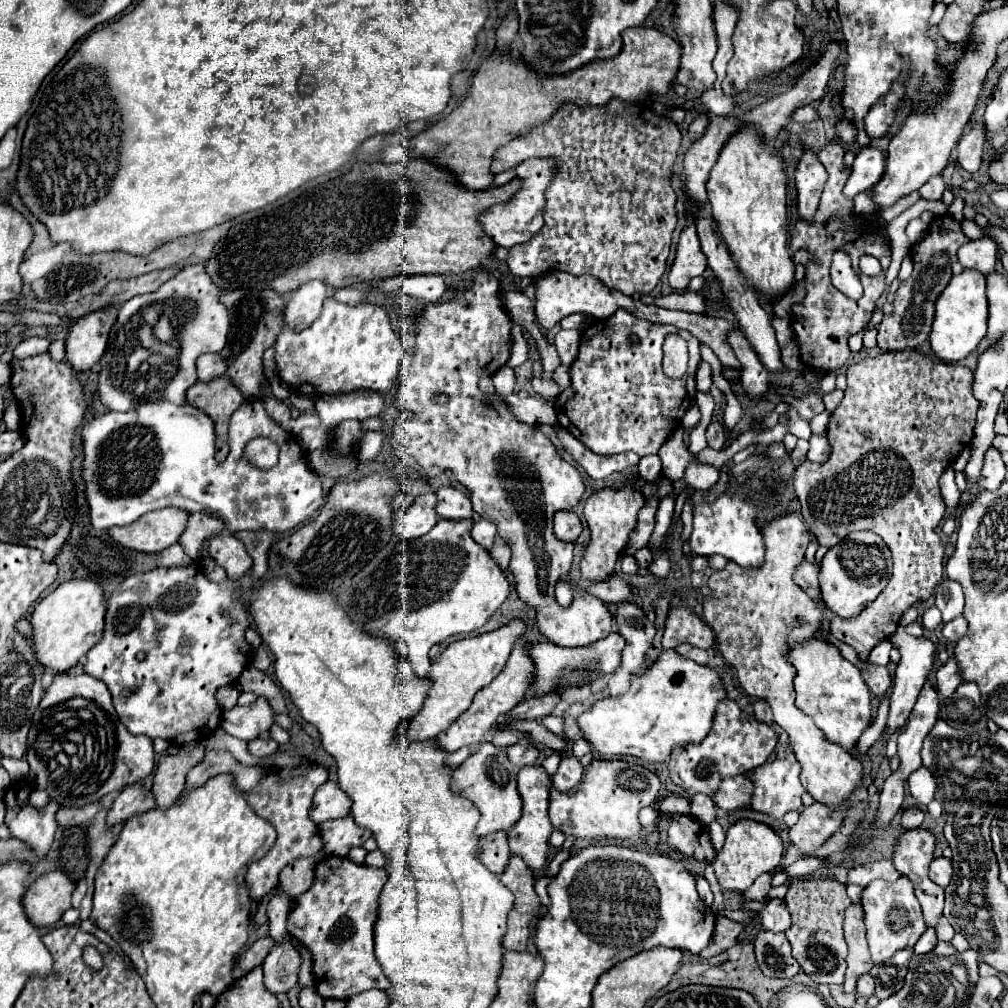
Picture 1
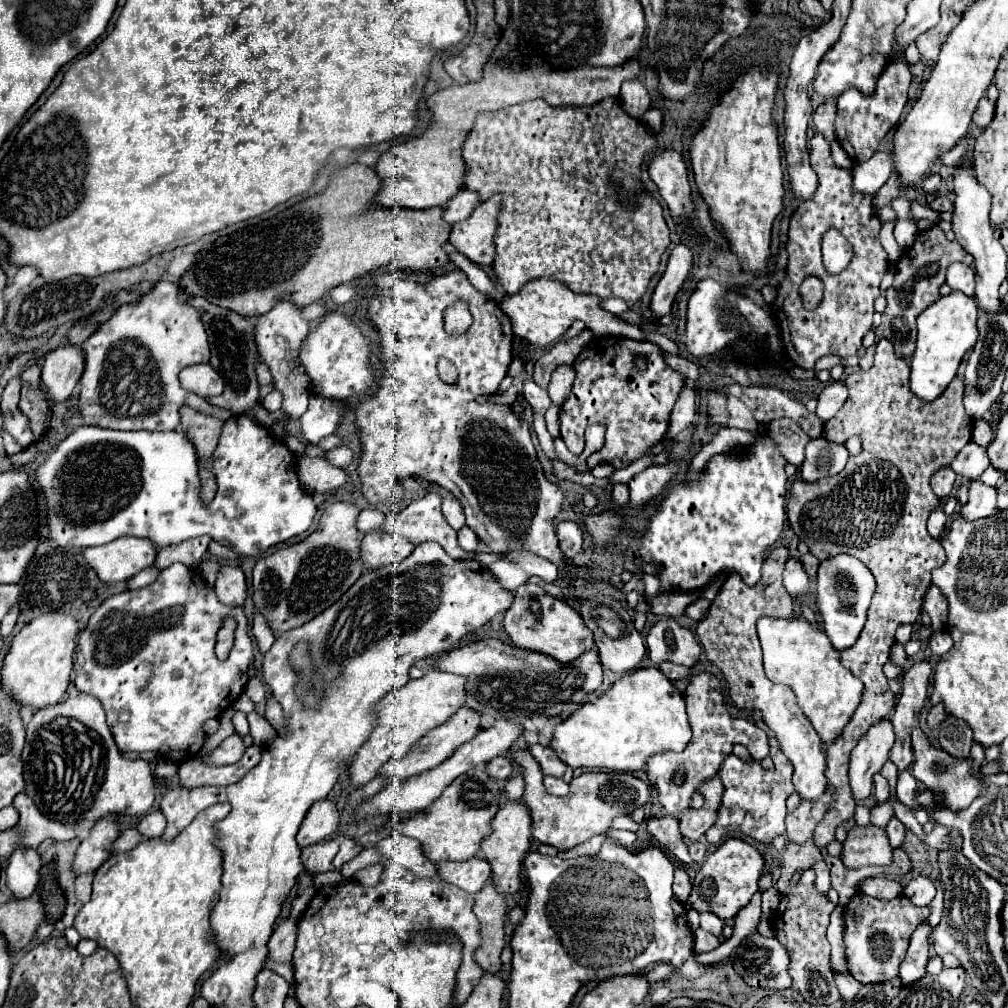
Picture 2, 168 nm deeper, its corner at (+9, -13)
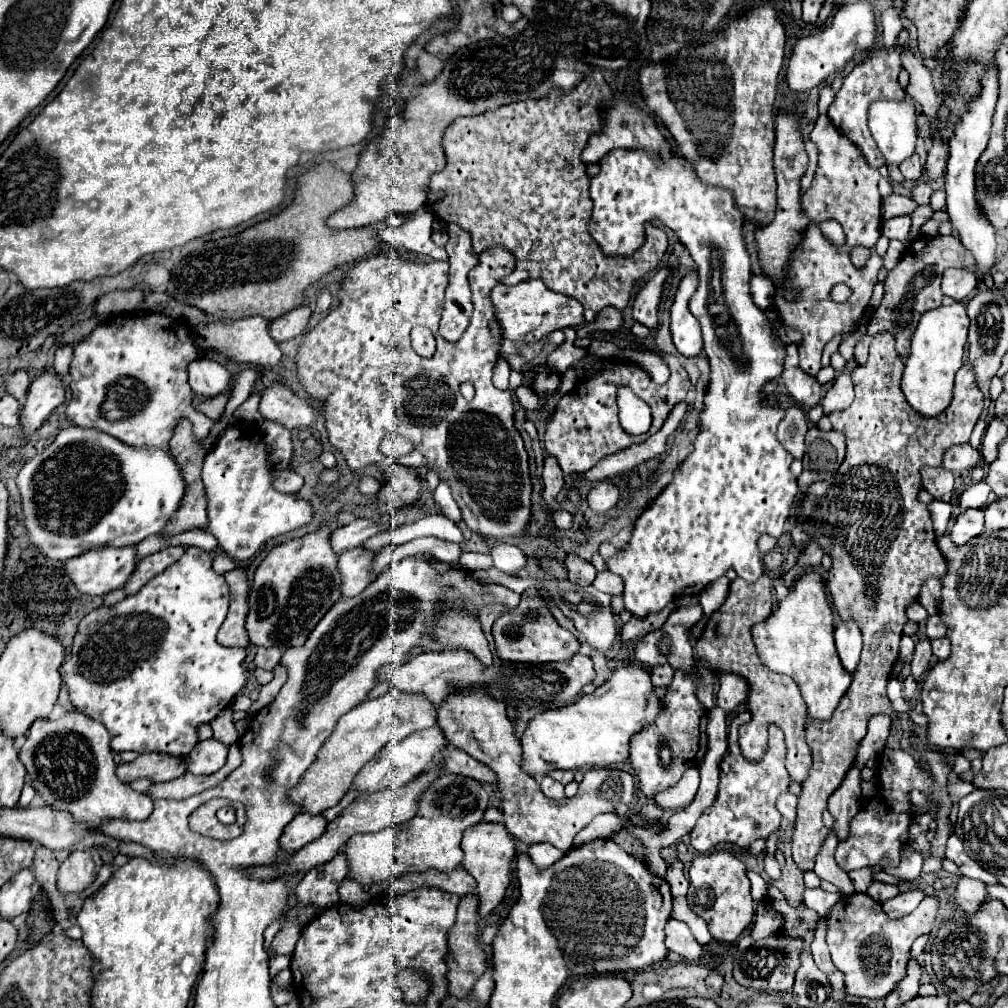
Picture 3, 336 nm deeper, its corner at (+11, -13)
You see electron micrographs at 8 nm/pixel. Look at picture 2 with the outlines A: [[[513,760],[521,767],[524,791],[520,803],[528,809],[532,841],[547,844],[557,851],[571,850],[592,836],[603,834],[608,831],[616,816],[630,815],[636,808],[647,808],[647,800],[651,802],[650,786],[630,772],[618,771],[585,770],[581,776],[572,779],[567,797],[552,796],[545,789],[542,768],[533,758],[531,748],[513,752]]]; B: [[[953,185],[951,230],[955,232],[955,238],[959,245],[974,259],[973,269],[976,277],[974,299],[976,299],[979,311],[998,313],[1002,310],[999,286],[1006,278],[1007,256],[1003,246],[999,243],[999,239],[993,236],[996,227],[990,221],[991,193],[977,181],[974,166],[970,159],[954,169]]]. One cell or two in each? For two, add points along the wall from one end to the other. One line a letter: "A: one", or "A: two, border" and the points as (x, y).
A: one
B: one

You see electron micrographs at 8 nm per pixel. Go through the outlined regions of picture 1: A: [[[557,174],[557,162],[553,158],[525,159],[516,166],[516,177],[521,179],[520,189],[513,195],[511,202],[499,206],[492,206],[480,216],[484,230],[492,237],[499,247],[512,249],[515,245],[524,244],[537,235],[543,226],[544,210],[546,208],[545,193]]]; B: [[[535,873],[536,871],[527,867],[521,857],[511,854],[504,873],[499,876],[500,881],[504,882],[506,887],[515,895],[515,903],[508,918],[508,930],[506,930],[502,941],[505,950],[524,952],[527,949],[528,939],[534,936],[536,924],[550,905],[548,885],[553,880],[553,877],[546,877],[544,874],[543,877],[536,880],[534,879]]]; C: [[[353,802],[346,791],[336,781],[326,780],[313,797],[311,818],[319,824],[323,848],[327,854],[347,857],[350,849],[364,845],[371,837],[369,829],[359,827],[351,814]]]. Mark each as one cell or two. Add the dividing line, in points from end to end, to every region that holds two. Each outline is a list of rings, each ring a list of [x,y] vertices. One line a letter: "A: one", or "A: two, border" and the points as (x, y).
A: one
B: two, border (536, 880), (534, 882), (535, 892), (539, 897), (541, 906), (545, 910)
C: two, border (350, 814), (334, 818), (318, 823)

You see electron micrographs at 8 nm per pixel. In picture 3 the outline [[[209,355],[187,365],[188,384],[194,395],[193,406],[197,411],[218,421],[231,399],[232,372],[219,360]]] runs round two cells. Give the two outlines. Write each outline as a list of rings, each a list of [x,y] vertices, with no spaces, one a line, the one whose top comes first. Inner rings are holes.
[[[209,355],[191,361],[187,365],[188,384],[194,395],[214,397],[222,392],[231,390],[233,383],[232,372],[219,360]]]
[[[231,390],[222,392],[222,394],[214,397],[196,395],[194,396],[193,406],[205,416],[218,421],[220,415],[224,414],[224,409],[229,399],[231,399]]]

